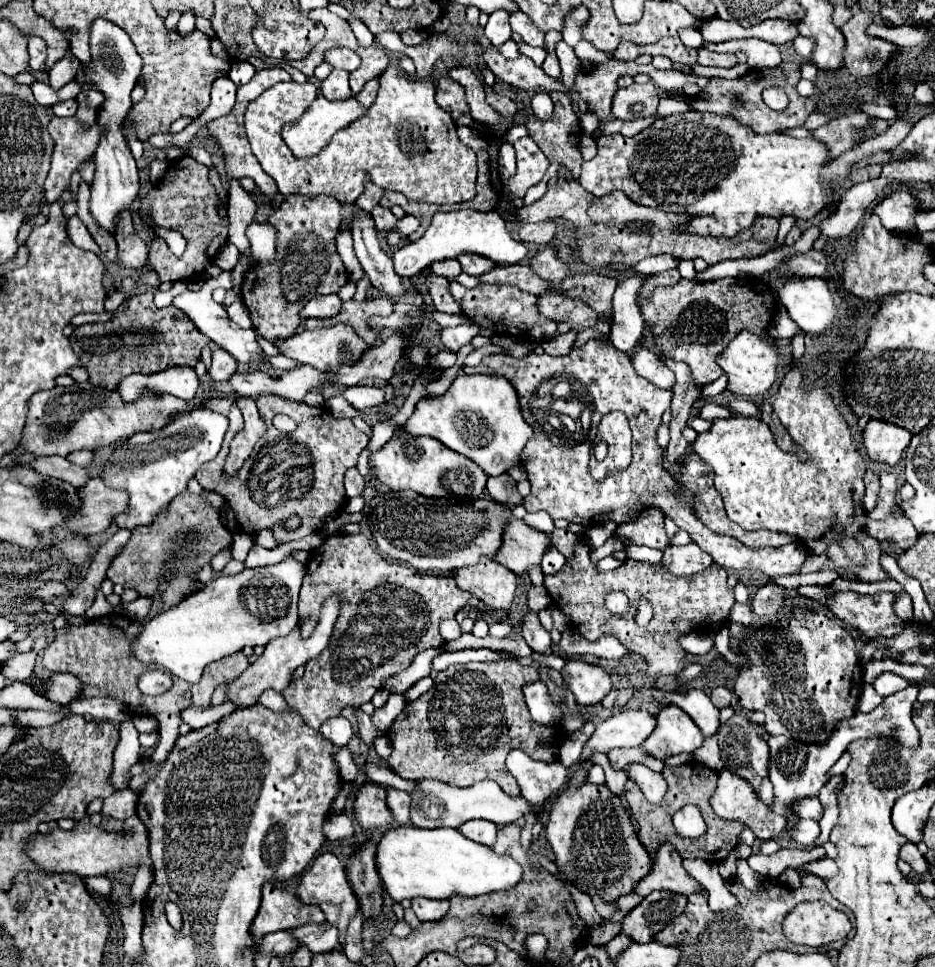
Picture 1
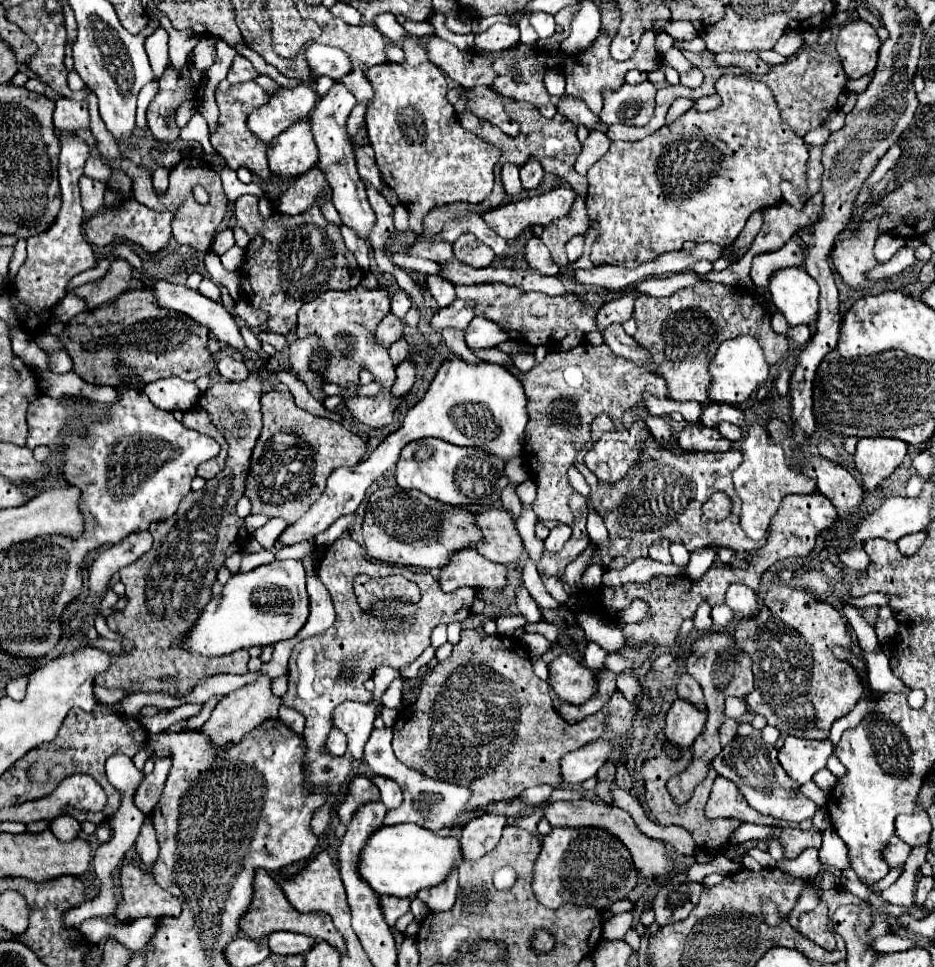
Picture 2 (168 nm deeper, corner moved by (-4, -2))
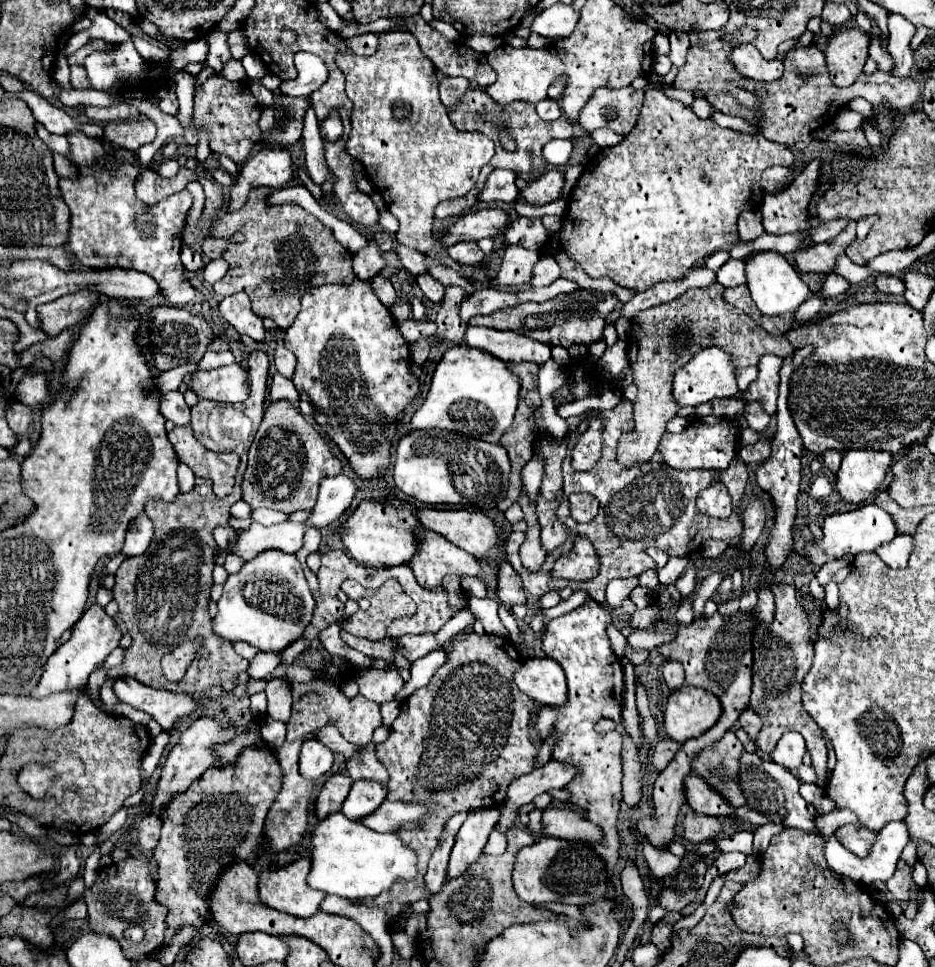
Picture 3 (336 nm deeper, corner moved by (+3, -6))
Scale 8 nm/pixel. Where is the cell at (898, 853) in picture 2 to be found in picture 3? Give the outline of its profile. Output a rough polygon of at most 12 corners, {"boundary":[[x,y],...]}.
{"boundary":[[844,825],[834,835],[862,859],[876,843],[876,833],[862,825]]}

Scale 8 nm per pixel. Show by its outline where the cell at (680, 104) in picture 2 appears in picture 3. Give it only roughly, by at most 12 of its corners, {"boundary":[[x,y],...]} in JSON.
{"boundary":[[696,97],[690,109],[700,117],[712,115],[712,105]]}

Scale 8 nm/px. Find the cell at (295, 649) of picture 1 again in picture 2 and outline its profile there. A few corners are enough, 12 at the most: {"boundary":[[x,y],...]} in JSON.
{"boundary":[[271,679],[225,695],[199,729],[215,747],[237,745],[281,699]]}

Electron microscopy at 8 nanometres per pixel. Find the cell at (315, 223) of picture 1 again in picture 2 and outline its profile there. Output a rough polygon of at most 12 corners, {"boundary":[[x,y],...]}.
{"boundary":[[235,201],[241,287],[287,335],[303,303],[363,271],[317,205],[263,219]]}

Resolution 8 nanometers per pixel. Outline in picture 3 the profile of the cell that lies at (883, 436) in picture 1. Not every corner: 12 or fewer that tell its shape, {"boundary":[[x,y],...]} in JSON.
{"boundary":[[846,451],[836,489],[850,503],[882,485],[892,455]]}

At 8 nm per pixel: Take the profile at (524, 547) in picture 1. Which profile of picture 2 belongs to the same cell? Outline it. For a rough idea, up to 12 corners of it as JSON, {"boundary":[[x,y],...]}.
{"boundary":[[505,509],[475,515],[475,549],[493,563],[517,563],[523,541]]}

